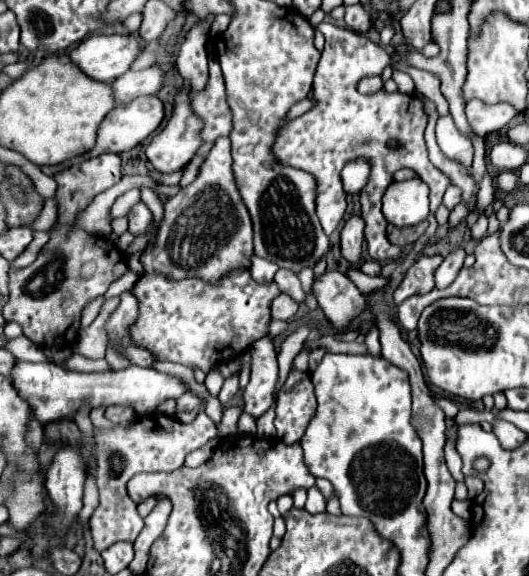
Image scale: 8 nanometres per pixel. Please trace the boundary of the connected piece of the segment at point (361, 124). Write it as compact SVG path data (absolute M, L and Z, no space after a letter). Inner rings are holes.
M322 22L318 30L324 32L326 44L316 68L316 78L312 88L312 96L316 104L312 110L288 122L276 134L276 142L272 146L274 160L284 166L292 166L298 170L306 170L308 174L314 174L318 182L318 196L316 196L318 218L326 236L330 236L334 228L338 228L346 212L346 194L342 188L340 170L350 160L366 158L366 162L370 164L370 178L360 192L362 218L365 222L366 252L370 258L378 262L396 260L400 258L402 248L388 242L386 238L388 222L380 210L382 196L386 186L392 182L392 174L400 168L412 168L430 188L432 210L436 210L438 204L442 202L442 194L450 184L450 180L428 160L426 142L424 142L426 116L422 112L422 104L418 98L414 100L412 96L408 96L406 100L406 94L402 96L400 92L396 94L376 92L372 96L362 96L356 90L362 78L382 74L382 70L390 64L388 52L350 28L340 28L330 22ZM352 76L358 76L358 80L354 80ZM388 140L400 140L402 150L400 148L390 150L386 146Z

